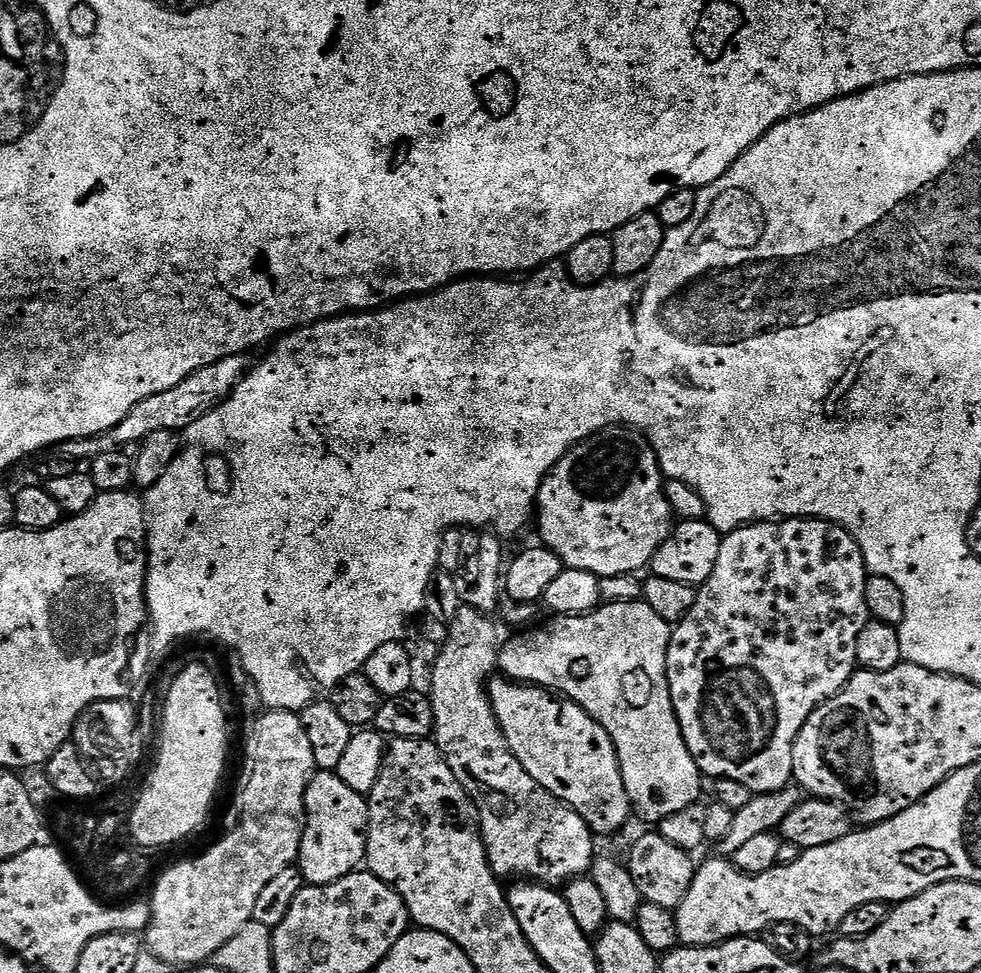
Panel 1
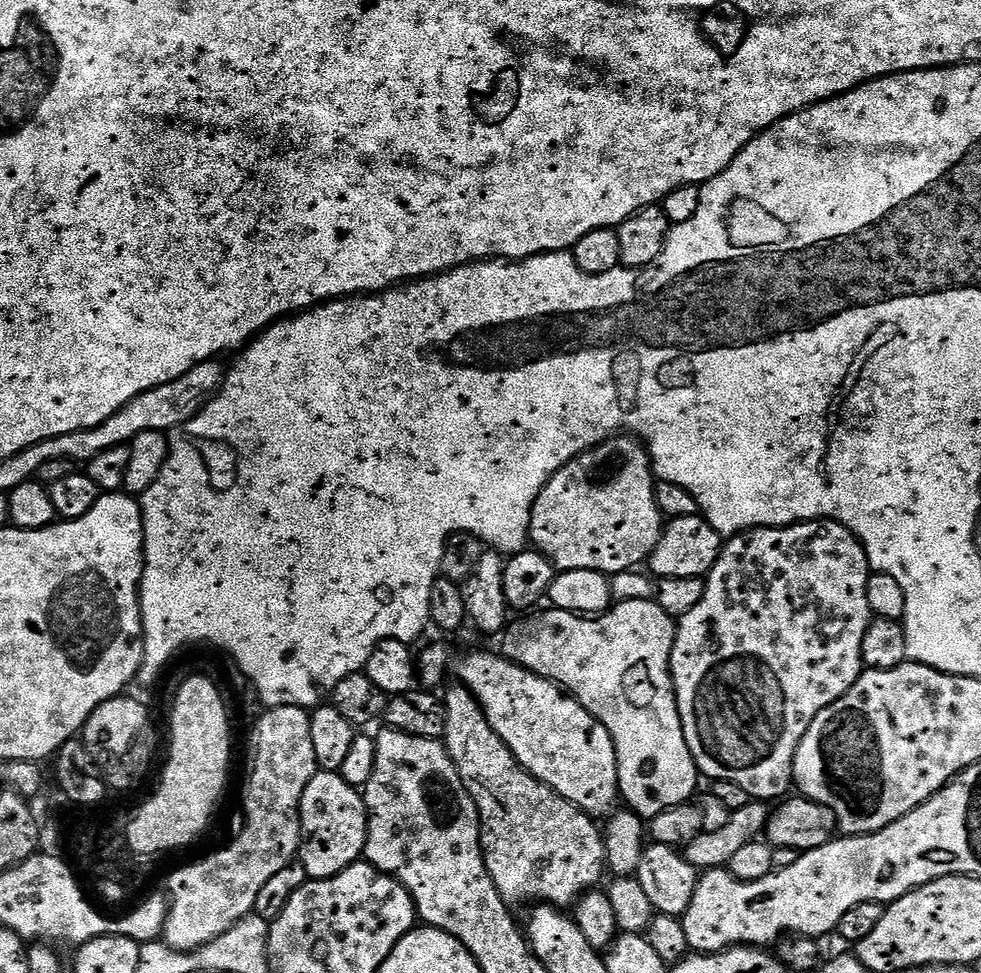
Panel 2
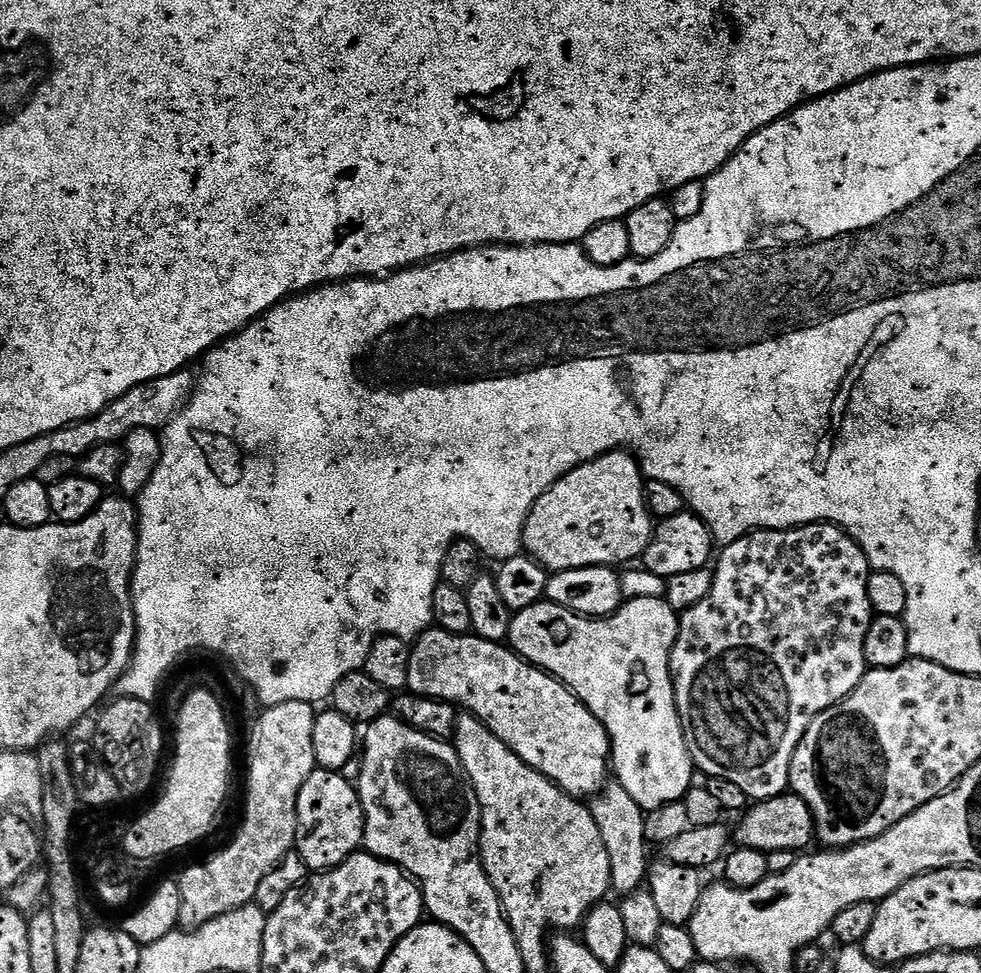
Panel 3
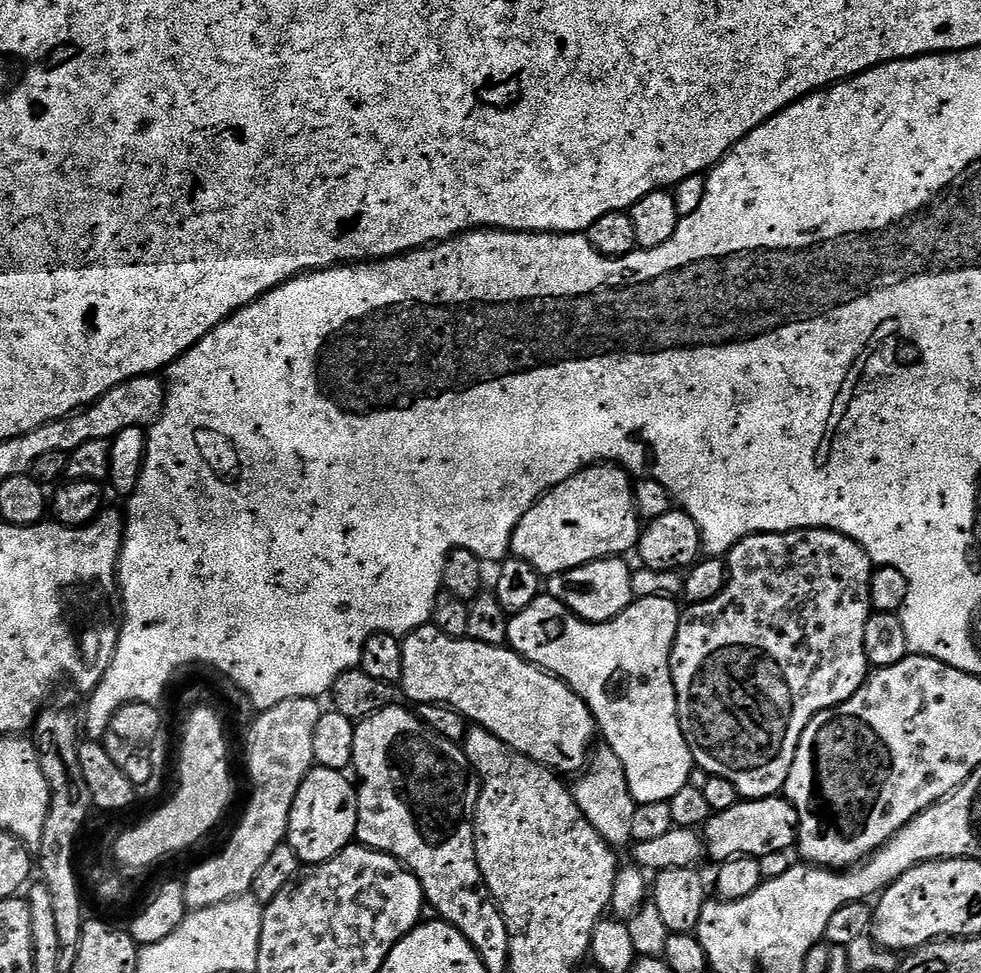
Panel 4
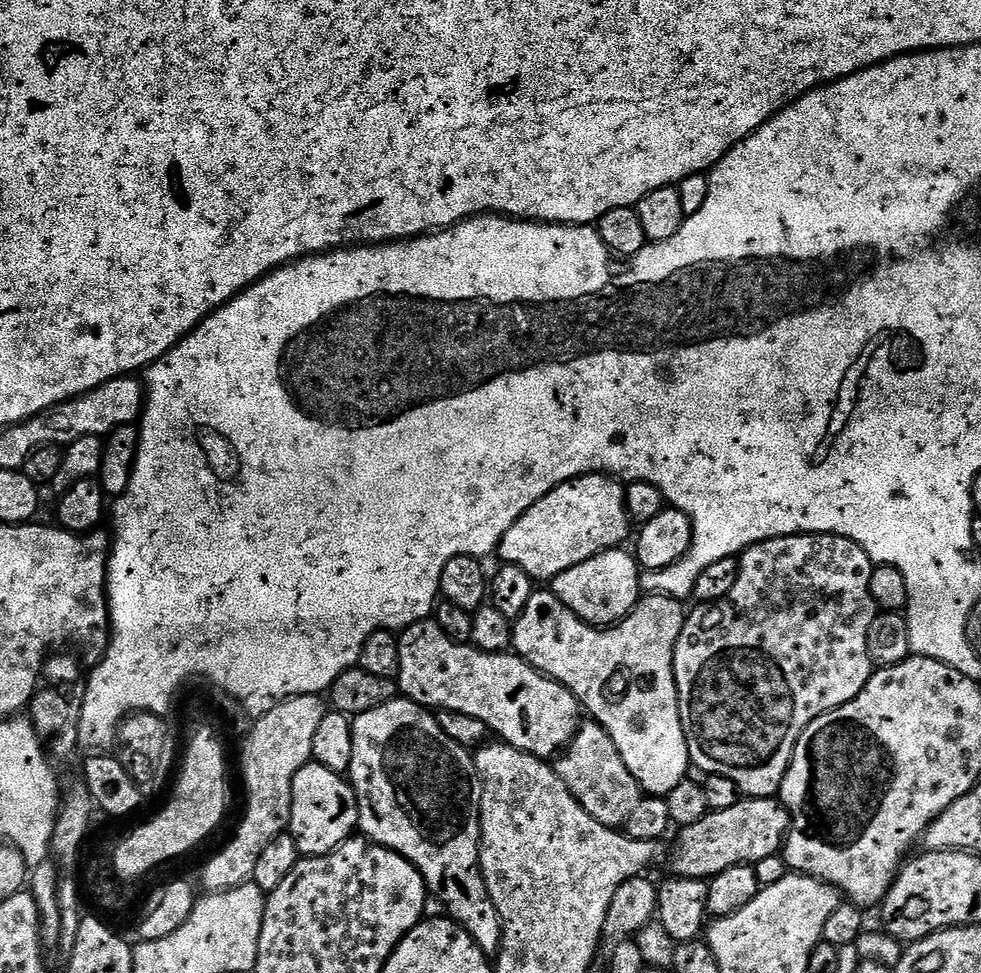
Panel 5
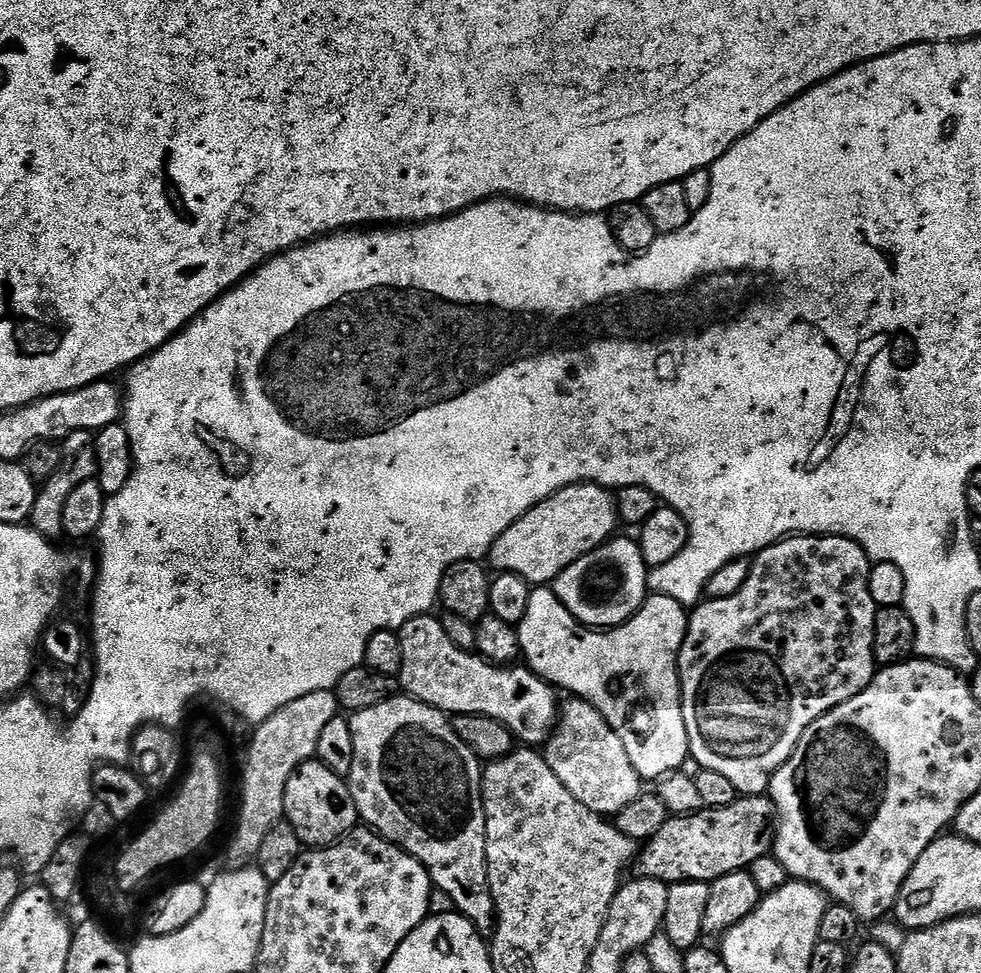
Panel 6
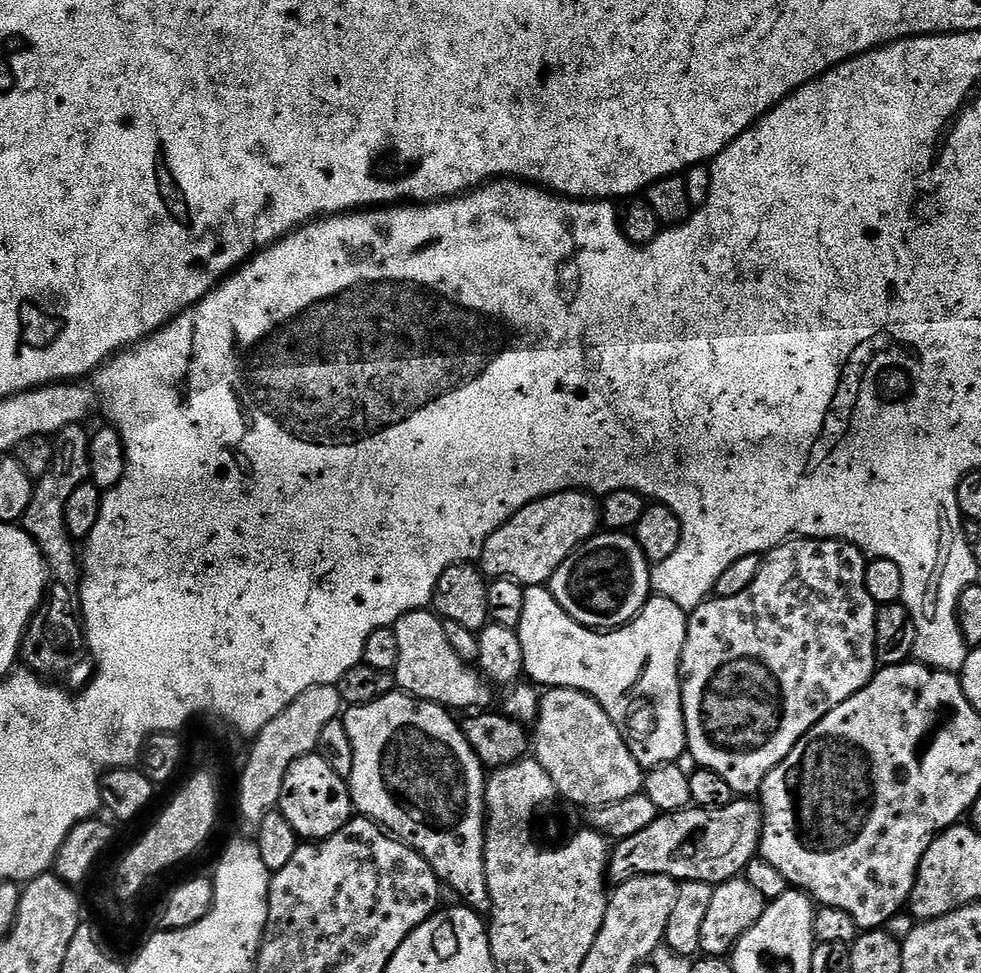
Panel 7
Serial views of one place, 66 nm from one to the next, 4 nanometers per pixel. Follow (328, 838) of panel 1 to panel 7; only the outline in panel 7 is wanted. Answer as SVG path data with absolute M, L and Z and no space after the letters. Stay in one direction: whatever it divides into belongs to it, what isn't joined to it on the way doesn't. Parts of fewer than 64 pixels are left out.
M318 754L298 758L290 766L286 782L282 782L278 810L304 842L325 840L330 838L330 834L338 834L338 830L342 830L342 826L346 826L346 822L354 816L347 779L334 774L334 770L330 770Z

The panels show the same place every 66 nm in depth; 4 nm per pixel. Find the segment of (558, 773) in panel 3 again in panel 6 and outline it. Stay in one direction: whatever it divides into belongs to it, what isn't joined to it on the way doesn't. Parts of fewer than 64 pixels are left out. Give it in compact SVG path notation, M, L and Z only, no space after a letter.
M432 614L410 618L398 631L402 642L398 684L407 695L452 716L482 714L498 718L524 746L543 745L551 736L558 719L558 692L531 668L497 666L475 651L454 646L439 619Z

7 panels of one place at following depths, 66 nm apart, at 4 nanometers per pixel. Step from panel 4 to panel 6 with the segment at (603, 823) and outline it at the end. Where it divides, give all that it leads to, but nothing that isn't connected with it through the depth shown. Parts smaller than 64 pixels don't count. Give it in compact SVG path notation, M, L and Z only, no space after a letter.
M568 698L565 704L563 701L556 726L543 745L542 755L550 770L558 774L558 782L562 782L562 786L582 802L582 806L602 817L616 817L642 794L640 775L626 755L622 738L618 738L606 718L602 718L602 714L598 714L598 710L585 700Z

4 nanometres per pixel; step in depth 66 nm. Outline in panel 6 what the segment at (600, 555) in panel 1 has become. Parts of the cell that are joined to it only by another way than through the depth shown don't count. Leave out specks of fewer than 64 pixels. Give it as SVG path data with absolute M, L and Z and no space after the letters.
M571 484L522 514L510 530L492 543L486 560L497 573L518 574L532 586L548 586L578 558L617 535L616 502L609 489L597 484Z

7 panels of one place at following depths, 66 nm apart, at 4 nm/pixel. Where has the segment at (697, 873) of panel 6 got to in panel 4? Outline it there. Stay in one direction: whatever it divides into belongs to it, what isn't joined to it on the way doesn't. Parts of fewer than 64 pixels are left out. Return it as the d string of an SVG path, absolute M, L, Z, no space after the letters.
M783 795L767 796L765 800L741 799L740 803L713 814L702 829L706 841L706 856L715 862L734 860L737 856L761 857L789 851L796 844L798 814Z

